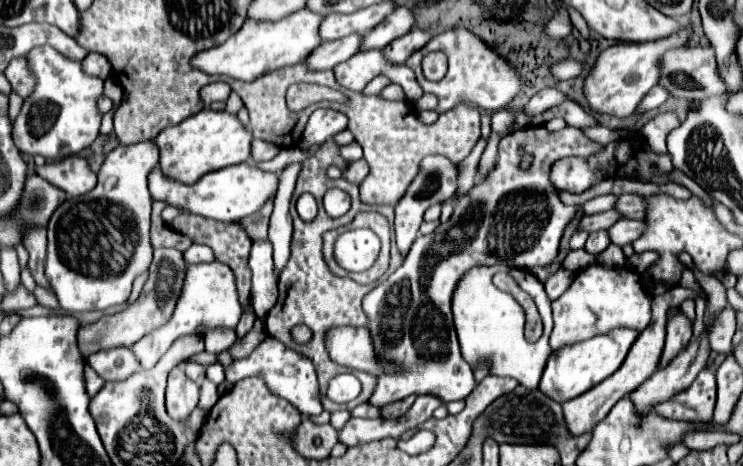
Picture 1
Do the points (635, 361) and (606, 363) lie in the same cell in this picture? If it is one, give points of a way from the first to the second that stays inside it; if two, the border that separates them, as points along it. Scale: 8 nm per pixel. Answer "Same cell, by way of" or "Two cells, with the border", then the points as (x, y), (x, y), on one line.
Two cells, with the border (562, 405), (564, 402), (584, 394), (590, 388), (600, 384), (602, 380), (608, 379), (616, 370), (619, 370), (632, 344), (636, 341), (638, 333)

